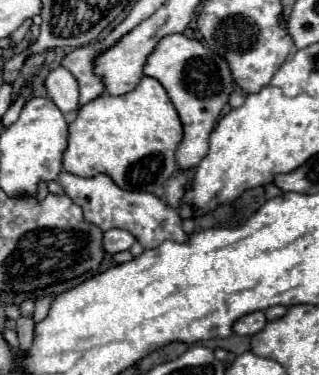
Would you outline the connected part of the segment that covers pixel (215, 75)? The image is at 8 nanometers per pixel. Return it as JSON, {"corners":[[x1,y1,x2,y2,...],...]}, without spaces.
{"corners":[[166,35,156,43,152,53,146,57,144,75,154,77,162,83,180,115,184,137,176,149,178,167,182,171,196,167,208,153,208,137,220,117,220,111,228,103,228,95,234,89,228,63,224,63,224,59,208,51,208,47,204,47,202,41,188,39,184,35]]}

